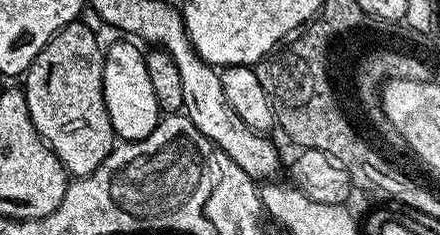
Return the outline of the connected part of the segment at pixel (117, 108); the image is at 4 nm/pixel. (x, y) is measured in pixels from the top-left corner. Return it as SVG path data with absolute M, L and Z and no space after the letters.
M131 41L115 43L106 48L103 57L103 96L105 109L109 109L109 121L120 140L144 139L153 133L161 118L157 96L149 82L149 69L145 69L145 54Z

